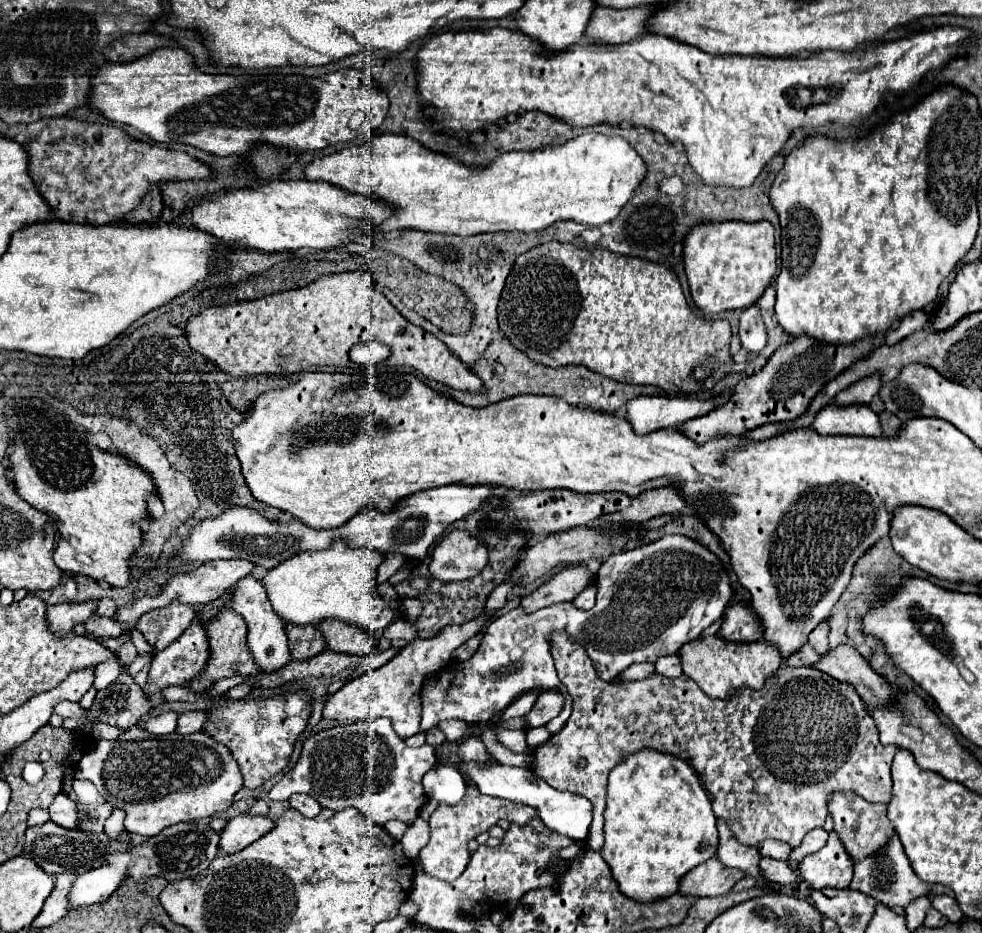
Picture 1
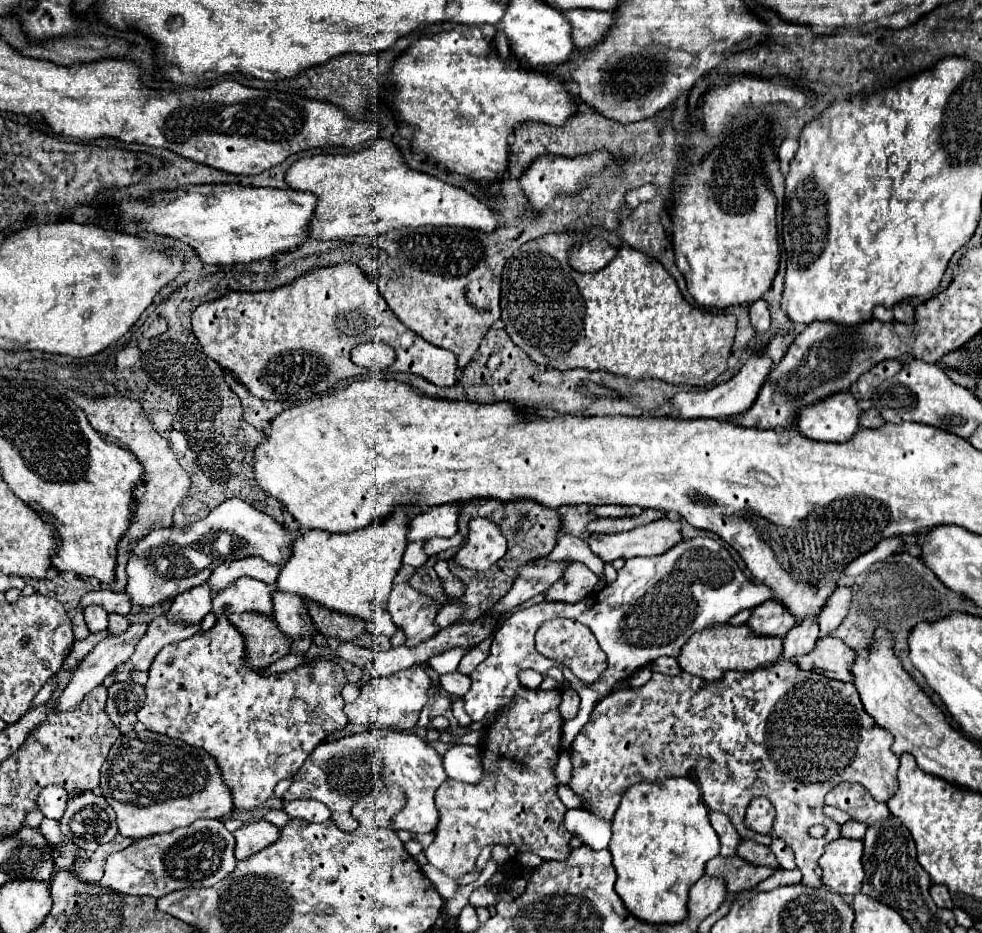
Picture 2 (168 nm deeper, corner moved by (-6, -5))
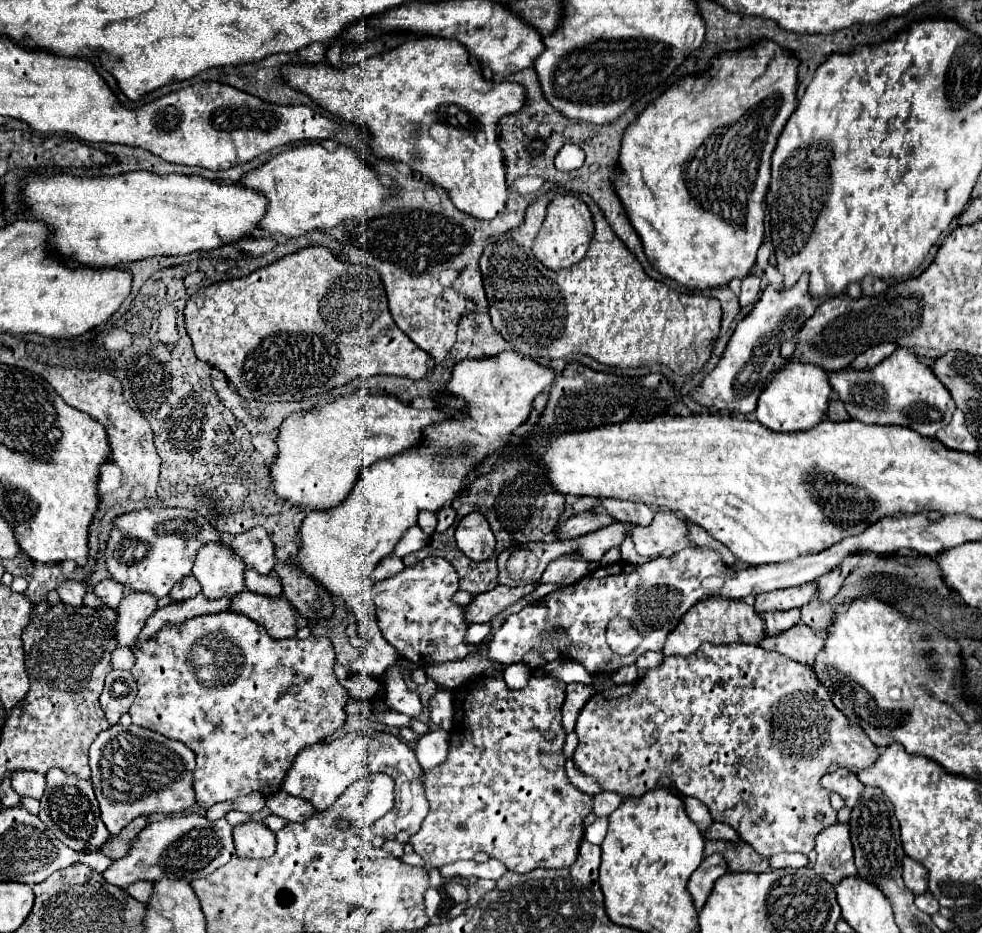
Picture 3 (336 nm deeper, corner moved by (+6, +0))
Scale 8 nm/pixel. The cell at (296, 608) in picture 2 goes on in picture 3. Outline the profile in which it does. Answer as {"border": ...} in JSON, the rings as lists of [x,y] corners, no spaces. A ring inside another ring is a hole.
{"border":[[[253,569],[245,571],[245,587],[257,595],[265,595],[265,597],[281,597],[281,581],[273,575],[261,575],[255,573]]]}

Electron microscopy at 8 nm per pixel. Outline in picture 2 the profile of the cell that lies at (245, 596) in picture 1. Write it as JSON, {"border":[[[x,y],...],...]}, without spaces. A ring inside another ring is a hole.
{"border":[[[237,578],[233,586],[227,586],[213,596],[211,612],[215,616],[229,616],[241,612],[261,612],[271,616],[271,588],[255,578]]]}

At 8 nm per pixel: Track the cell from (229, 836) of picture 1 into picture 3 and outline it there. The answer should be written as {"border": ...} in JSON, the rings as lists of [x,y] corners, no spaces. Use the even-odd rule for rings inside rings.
{"border":[[[257,821],[239,823],[233,827],[233,841],[239,857],[265,859],[275,853],[275,835],[269,827]]]}

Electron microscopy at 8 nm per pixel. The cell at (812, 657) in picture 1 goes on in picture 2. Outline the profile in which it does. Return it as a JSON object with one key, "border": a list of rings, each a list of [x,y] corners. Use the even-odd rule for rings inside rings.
{"border":[[[817,620],[813,622],[801,622],[793,626],[785,638],[783,638],[783,658],[793,660],[799,654],[807,654],[815,648],[815,642],[819,638],[819,626]]]}

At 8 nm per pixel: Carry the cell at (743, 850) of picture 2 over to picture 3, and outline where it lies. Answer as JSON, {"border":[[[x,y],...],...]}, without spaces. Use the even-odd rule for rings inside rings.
{"border":[[[713,823],[713,827],[709,829],[709,833],[705,835],[705,839],[715,839],[715,841],[739,841],[739,835],[733,827],[725,825],[725,823]]]}

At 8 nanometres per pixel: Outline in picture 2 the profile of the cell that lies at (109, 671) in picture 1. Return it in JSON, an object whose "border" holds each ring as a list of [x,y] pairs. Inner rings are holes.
{"border":[[[159,614],[151,624],[147,634],[139,640],[133,656],[121,664],[113,674],[117,682],[129,682],[131,680],[131,672],[133,670],[149,670],[153,658],[157,656],[157,652],[167,646],[167,644],[175,644],[181,642],[185,638],[191,638],[193,634],[197,634],[201,630],[201,624],[195,626],[181,626],[179,622],[169,622],[165,618],[165,614]]]}

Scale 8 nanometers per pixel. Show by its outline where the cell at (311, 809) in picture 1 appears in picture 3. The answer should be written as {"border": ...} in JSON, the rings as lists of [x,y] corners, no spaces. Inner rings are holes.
{"border":[[[277,791],[271,797],[267,797],[267,807],[271,809],[271,813],[287,819],[287,821],[305,821],[309,819],[315,809],[309,801],[301,799],[301,797],[293,797],[285,791]]]}

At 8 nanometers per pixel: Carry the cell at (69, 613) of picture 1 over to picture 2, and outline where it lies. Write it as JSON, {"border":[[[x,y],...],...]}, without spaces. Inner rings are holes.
{"border":[[[111,588],[87,592],[79,606],[85,608],[85,606],[91,606],[91,604],[101,604],[107,612],[117,612],[117,614],[129,614],[129,610],[131,610],[129,596],[125,592],[115,592]]]}

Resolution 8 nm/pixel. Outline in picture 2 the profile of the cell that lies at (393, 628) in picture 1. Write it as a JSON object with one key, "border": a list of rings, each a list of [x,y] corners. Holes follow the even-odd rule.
{"border":[[[449,604],[449,606],[445,606],[445,608],[437,614],[435,622],[437,622],[439,628],[447,628],[447,626],[453,624],[455,620],[459,620],[461,614],[463,614],[463,606],[459,606],[459,604]]]}

